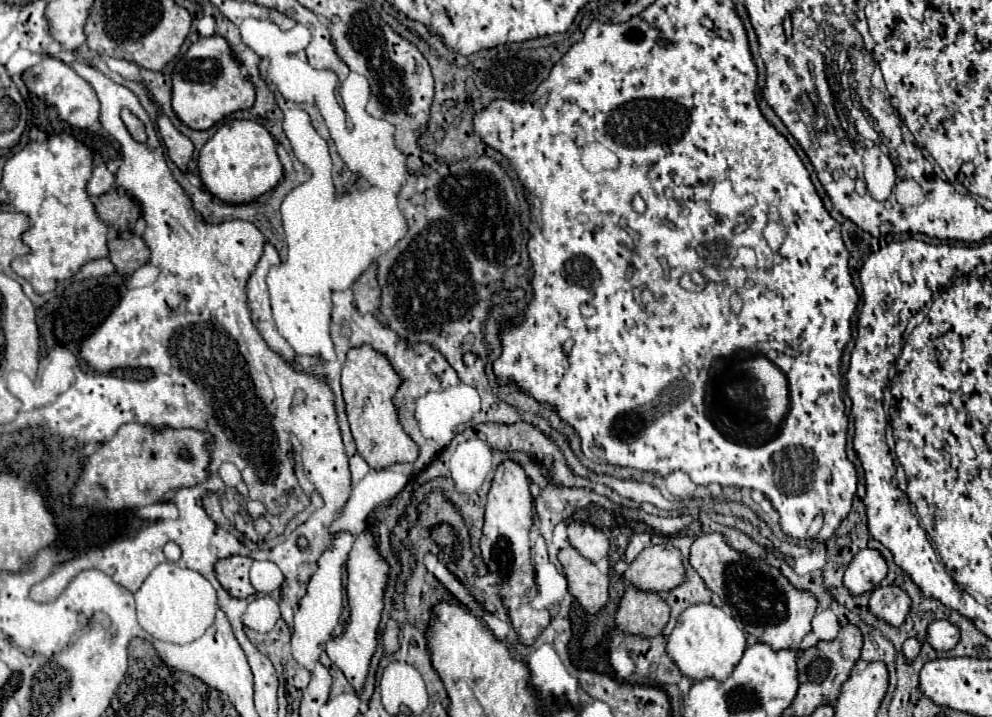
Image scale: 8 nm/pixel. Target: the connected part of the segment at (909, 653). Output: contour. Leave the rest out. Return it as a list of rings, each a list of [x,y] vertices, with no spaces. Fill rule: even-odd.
[[[916,636],[908,638],[908,640],[904,642],[904,646],[902,646],[906,660],[914,660],[914,658],[918,656],[918,652],[920,652],[920,646],[922,646],[922,644],[920,644],[920,640],[918,640]]]

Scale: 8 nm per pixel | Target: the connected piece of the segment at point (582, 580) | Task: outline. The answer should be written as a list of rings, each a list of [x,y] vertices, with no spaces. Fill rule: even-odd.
[[[570,544],[558,552],[564,574],[568,578],[568,590],[592,616],[608,602],[608,574],[602,574],[592,560],[584,560]]]

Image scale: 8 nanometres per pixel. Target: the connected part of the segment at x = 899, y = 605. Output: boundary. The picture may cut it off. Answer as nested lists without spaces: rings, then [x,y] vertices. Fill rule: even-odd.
[[[878,586],[870,598],[870,610],[892,626],[904,624],[910,606],[910,596],[898,586]]]

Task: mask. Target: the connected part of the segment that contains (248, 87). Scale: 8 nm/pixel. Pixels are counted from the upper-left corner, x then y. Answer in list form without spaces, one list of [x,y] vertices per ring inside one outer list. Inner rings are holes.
[[[222,36],[200,38],[194,42],[172,72],[172,108],[178,118],[194,130],[208,130],[232,112],[250,110],[254,100],[256,88],[250,78],[242,76],[240,64],[234,60],[232,50]]]

